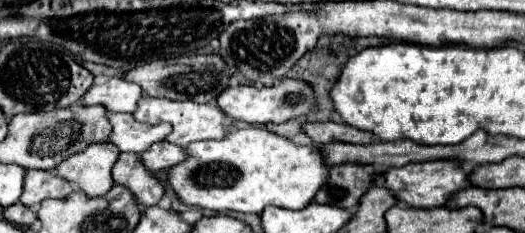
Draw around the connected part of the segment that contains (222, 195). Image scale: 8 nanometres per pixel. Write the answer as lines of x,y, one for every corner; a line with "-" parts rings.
255,126
231,130
221,140
191,142
185,154
187,158
183,162
163,170
167,186
181,204
213,212
235,210
261,214
265,206
299,210
313,200
329,172
317,148
293,144
287,138

